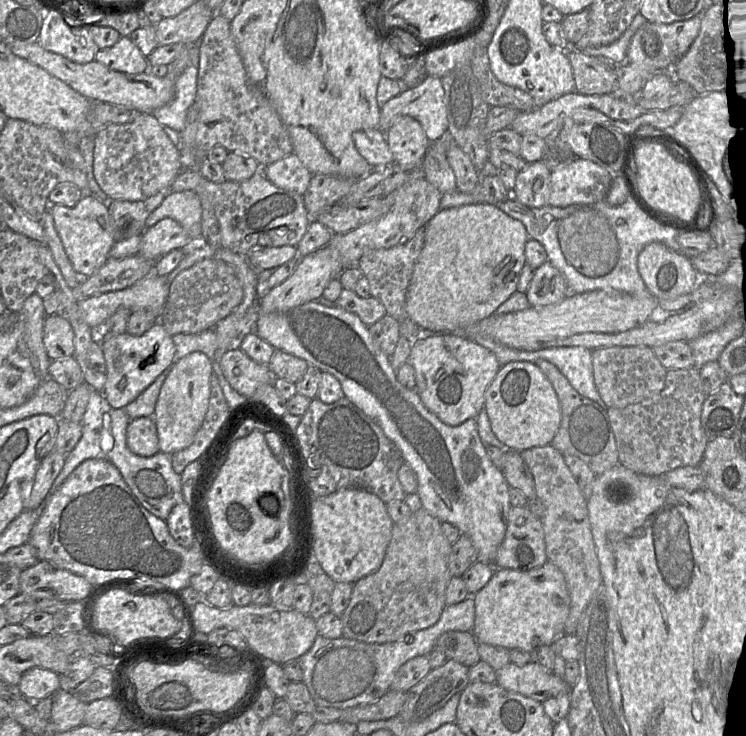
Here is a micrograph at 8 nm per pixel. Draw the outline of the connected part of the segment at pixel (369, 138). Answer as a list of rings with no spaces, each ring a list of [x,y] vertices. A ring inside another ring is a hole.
[[[380,129],[356,131],[352,135],[355,147],[372,168],[384,168],[394,164],[385,133]]]

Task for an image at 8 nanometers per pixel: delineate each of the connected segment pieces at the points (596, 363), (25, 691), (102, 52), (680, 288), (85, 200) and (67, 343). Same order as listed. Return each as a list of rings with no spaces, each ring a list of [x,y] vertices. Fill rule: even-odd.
[[[613,346],[591,350],[595,387],[609,408],[624,408],[659,394],[665,385],[665,369],[652,348],[645,346]]]
[[[33,667],[23,673],[17,691],[30,701],[40,701],[60,689],[60,675],[48,669]]]
[[[121,36],[109,48],[99,49],[94,60],[112,70],[129,74],[140,74],[145,72],[148,67],[151,67],[147,57],[141,53],[128,36]]]
[[[651,242],[641,250],[637,267],[650,293],[662,299],[690,293],[701,279],[689,257],[661,242]]]
[[[84,195],[74,207],[51,204],[50,212],[74,270],[80,277],[92,276],[109,259],[109,252],[115,244],[114,223],[107,204],[91,195]]]
[[[59,315],[46,317],[43,327],[43,343],[51,361],[74,357],[73,329],[70,323]]]

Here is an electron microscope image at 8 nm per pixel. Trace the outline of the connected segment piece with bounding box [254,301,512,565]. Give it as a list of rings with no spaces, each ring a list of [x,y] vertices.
[[[310,301],[285,312],[260,315],[254,332],[274,349],[301,358],[309,365],[336,377],[345,397],[378,424],[398,448],[404,462],[416,473],[417,494],[422,507],[441,522],[449,522],[462,534],[469,536],[477,550],[478,561],[493,565],[505,537],[512,507],[509,500],[510,486],[502,471],[488,457],[478,434],[476,418],[468,419],[459,426],[443,423],[425,407],[415,389],[408,389],[397,380],[397,371],[392,367],[391,357],[381,350],[368,326],[356,314],[336,305],[326,307],[317,301]]]

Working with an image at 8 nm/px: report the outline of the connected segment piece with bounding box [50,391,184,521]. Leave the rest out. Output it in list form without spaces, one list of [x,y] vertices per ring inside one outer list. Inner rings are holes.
[[[92,391],[87,408],[81,419],[82,436],[66,460],[59,475],[54,480],[50,492],[55,492],[74,469],[87,459],[102,459],[113,464],[141,505],[151,514],[166,521],[172,508],[184,502],[181,474],[172,468],[171,455],[158,452],[151,457],[132,453],[127,447],[126,432],[129,417],[124,409],[112,408],[101,392]]]

